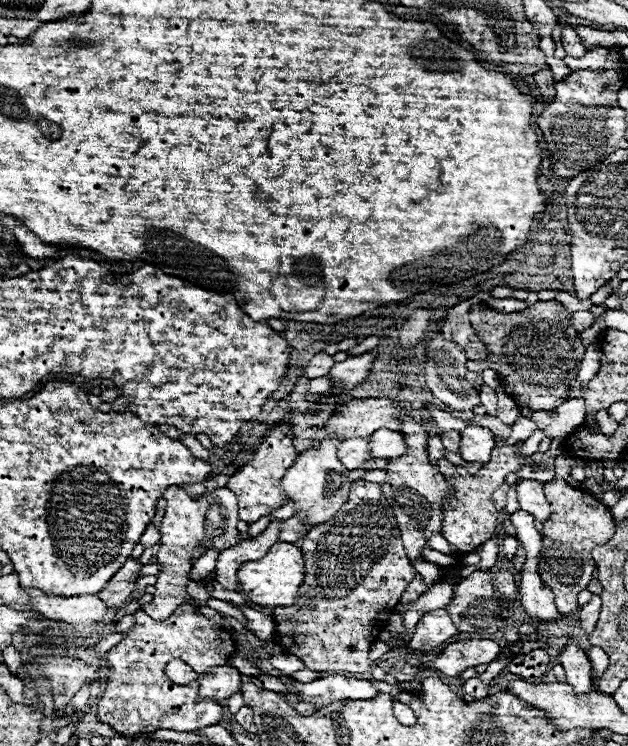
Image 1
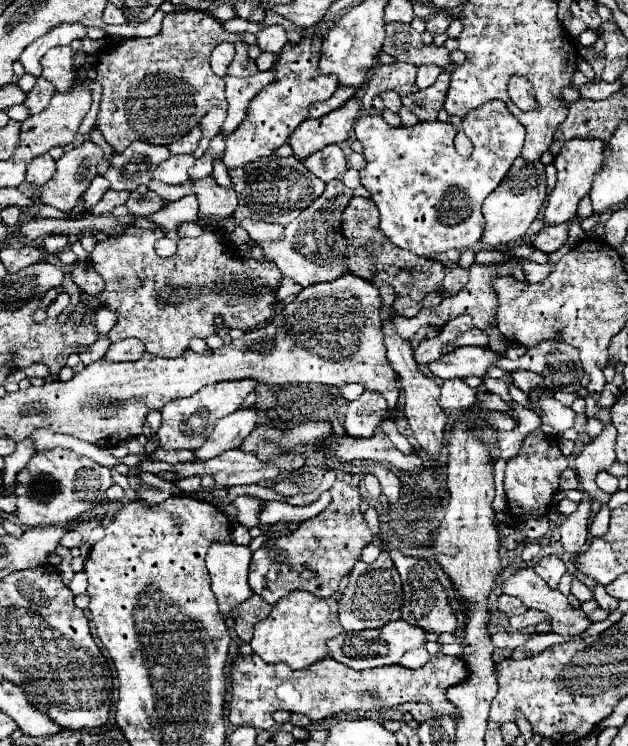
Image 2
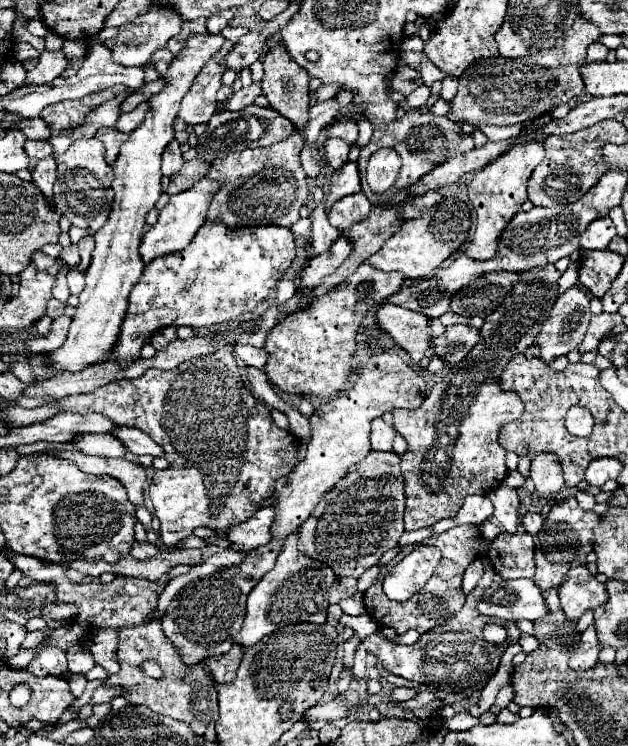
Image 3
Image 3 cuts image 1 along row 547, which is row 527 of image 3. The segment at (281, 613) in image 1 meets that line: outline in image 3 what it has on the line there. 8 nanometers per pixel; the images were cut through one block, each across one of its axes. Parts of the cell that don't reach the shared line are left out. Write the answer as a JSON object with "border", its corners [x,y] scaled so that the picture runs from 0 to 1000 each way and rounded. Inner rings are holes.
{"border":[[[592,603],[576,619],[557,627],[548,643],[541,643],[529,657],[516,662],[516,668],[503,676],[494,694],[475,708],[478,735],[494,748],[503,748],[519,759],[529,759],[529,764],[538,772],[573,775],[573,769],[596,759],[615,737],[634,729],[643,713],[640,692],[643,692],[643,641],[637,635],[637,611],[627,606]]]}

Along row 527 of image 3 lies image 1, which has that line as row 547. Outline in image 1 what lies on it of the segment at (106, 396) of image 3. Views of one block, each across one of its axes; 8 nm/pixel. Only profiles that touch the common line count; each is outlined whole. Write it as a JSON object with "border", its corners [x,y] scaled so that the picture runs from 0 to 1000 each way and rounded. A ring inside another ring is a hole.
{"border":[[[274,650],[264,654],[260,668],[264,668],[268,681],[264,681],[264,692],[255,705],[258,724],[255,724],[255,737],[248,743],[248,753],[255,756],[256,767],[252,767],[252,772],[248,772],[250,794],[245,795],[242,807],[226,815],[245,831],[261,831],[287,810],[303,807],[303,799],[296,796],[296,786],[306,780],[299,772],[309,759],[306,740],[315,732],[328,732],[325,740],[331,740],[331,737],[357,740],[385,727],[382,713],[376,710],[379,673],[376,673],[376,665],[369,665],[369,660],[363,654],[344,654],[334,662],[309,670],[299,665],[293,654]]]}

